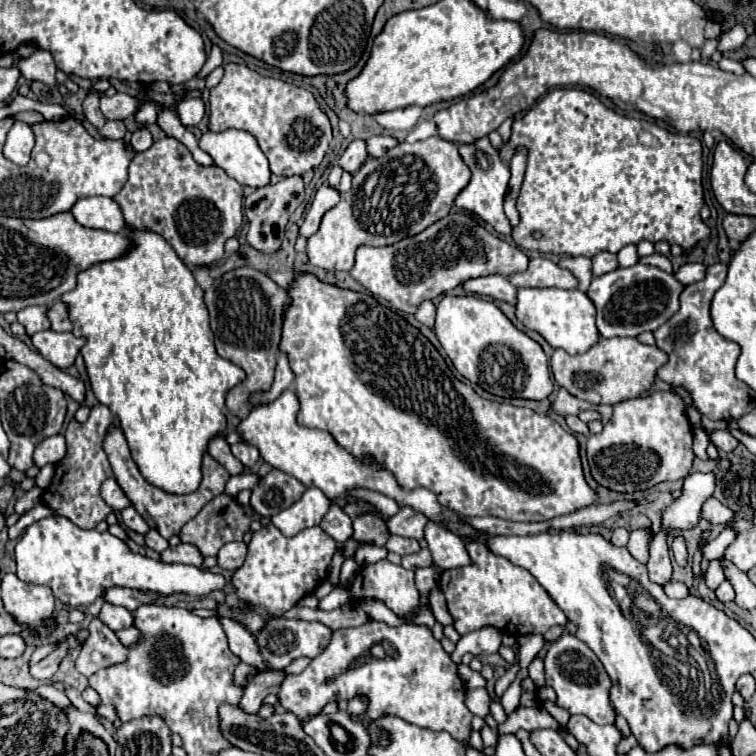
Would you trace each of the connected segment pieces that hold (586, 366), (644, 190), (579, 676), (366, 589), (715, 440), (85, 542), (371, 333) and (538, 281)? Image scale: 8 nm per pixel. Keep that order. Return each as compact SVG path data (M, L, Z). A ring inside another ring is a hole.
M614 337L600 339L584 355L568 355L566 351L556 349L550 357L550 365L556 383L568 389L574 397L590 403L616 405L620 401L646 395L656 381L658 367L666 365L666 359L668 355L656 345L644 345L634 337Z
M564 87L564 89L552 89L546 93L546 97L542 97L528 113L524 113L522 117L516 117L512 123L512 137L506 145L502 145L500 155L504 161L508 161L514 153L514 149L518 145L524 145L528 149L528 167L526 167L526 177L524 183L520 187L518 199L516 199L516 207L520 211L520 225L512 231L512 237L516 241L518 247L522 249L530 249L530 251L542 251L542 253L550 253L550 255L584 255L584 257L594 257L600 251L610 251L610 253L618 253L622 247L630 245L630 243L638 243L638 241L650 241L650 243L658 243L658 241L666 241L670 245L680 245L682 249L690 249L694 247L698 241L708 239L710 229L706 227L706 223L700 217L700 209L704 205L704 197L702 197L702 143L692 137L692 135L682 135L682 133L672 133L668 129L662 129L660 125L648 121L648 147L640 143L640 133L644 131L644 123L636 117L626 117L616 113L614 109L606 107L596 95L582 91L582 89L574 89L574 87ZM534 231L542 231L542 239L534 239L532 233Z
M562 633L554 643L550 643L546 659L546 683L556 691L556 705L570 711L572 715L586 715L598 725L614 723L616 709L610 703L610 677L606 675L600 659L594 651L570 633Z
M388 559L360 567L348 589L354 595L354 603L372 597L382 601L396 615L406 615L420 605L418 589L414 585L414 571L394 565Z
M722 429L708 431L708 441L726 453L730 453L738 445L738 439L730 431L722 431Z
M46 517L28 525L16 545L16 563L16 575L22 581L50 587L54 597L70 607L88 605L114 585L164 595L184 593L190 597L204 597L212 591L222 591L226 585L226 579L220 573L204 571L194 565L168 565L146 555L132 553L122 539L110 535L108 531L86 531L62 517Z
M298 275L294 279L294 289L290 291L290 297L292 297L292 305L286 309L286 315L284 315L280 351L288 353L290 367L296 375L296 393L300 399L298 423L302 427L326 429L352 455L358 455L358 457L370 455L380 465L390 469L394 473L396 481L404 489L426 487L438 495L438 501L442 505L458 511L462 517L494 515L494 517L510 519L510 521L548 521L558 515L566 515L576 509L588 507L596 501L596 493L584 481L580 455L578 455L578 441L570 431L564 431L554 419L550 419L548 415L538 415L532 409L482 399L470 385L466 385L454 377L454 373L448 369L446 361L436 351L436 347L416 327L406 323L398 313L380 305L374 297L370 297L366 293L356 293L356 291L348 291L348 289L340 289L340 287L322 283L314 275Z
M545 257L530 259L530 267L526 271L514 273L508 279L516 287L560 287L560 289L574 289L578 285L576 277L568 269L558 267L556 263Z

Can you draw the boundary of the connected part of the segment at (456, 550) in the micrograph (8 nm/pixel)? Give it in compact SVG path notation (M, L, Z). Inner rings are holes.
M428 521L424 529L424 537L428 541L428 549L432 553L434 565L442 569L456 569L456 567L472 563L464 541L456 537L454 533L450 533L448 529Z

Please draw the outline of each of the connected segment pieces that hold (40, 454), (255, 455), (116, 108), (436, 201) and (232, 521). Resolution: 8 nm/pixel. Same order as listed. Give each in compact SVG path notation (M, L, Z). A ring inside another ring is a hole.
M62 433L44 439L36 451L34 451L34 463L38 467L44 467L46 463L58 463L62 459L62 455L66 455L66 439Z
M236 443L232 445L232 453L238 461L242 461L246 467L252 467L256 465L256 461L260 459L260 453L254 445L248 445L248 443Z
M116 93L114 97L102 97L100 99L100 111L106 119L126 119L132 115L138 107L138 99L126 95L126 93Z
M430 137L418 143L398 143L384 157L366 159L362 167L352 175L352 179L352 189L342 195L336 207L326 211L318 233L308 239L308 257L310 263L316 267L328 271L350 271L354 267L354 253L360 245L384 247L422 233L426 227L450 213L456 195L470 181L470 169L462 163L458 155L458 145L448 143L440 137Z
M222 493L214 497L206 507L202 507L202 511L190 523L186 523L186 531L180 531L178 537L182 543L190 543L198 547L198 551L204 557L208 557L208 555L216 555L220 547L230 541L242 541L244 533L250 529L250 523L252 523L252 507L240 505L236 497Z

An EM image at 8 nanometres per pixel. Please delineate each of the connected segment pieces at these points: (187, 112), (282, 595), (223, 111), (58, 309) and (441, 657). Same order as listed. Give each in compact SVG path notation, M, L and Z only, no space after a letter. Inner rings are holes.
M184 99L182 103L178 103L176 111L178 111L178 119L182 121L184 127L194 127L204 117L206 107L204 107L202 99Z
M272 523L254 531L244 565L234 573L232 583L242 601L266 609L270 615L282 615L304 595L314 593L320 581L328 577L328 565L336 553L336 541L322 527L308 527L294 537L284 537Z
M238 63L224 65L224 77L210 89L208 129L214 133L226 129L252 133L268 157L272 173L278 177L304 175L306 171L312 171L322 163L332 141L330 121L310 91L280 79L262 77Z
M56 299L48 307L46 315L48 315L54 331L72 331L72 321L70 321L70 315L68 315L68 307L66 307L66 303L62 303L62 299Z
M372 621L360 627L350 629L336 629L332 635L330 645L312 659L312 663L300 673L300 675L288 675L282 683L282 689L278 693L280 703L286 711L294 713L298 719L314 717L322 711L322 707L330 701L342 701L352 699L356 695L368 697L368 717L378 719L382 715L396 715L404 719L406 723L426 727L432 731L448 731L454 739L468 743L470 739L470 721L472 713L464 703L464 683L458 677L456 663L452 663L450 655L444 651L440 641L434 639L432 631L426 625L414 625L404 623L398 627L390 627L380 621Z

